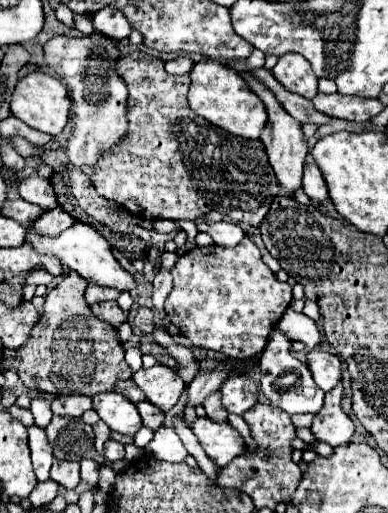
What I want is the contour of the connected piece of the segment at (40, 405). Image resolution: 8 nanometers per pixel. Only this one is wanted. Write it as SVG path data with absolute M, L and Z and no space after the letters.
M33 399L31 403L31 413L35 417L35 425L37 427L47 427L51 417L53 417L53 411L51 411L51 403L49 399Z

